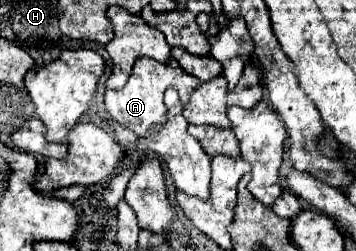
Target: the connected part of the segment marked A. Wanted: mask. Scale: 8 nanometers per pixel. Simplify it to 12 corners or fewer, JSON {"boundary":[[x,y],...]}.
{"boundary":[[140,58],[108,114],[138,136],[166,122],[166,88],[188,104],[200,80],[172,58]]}

